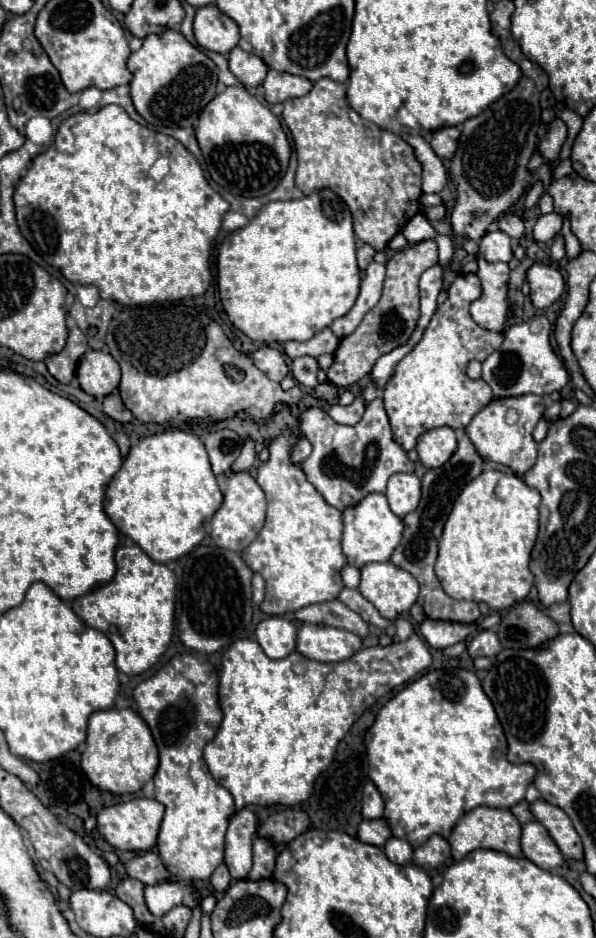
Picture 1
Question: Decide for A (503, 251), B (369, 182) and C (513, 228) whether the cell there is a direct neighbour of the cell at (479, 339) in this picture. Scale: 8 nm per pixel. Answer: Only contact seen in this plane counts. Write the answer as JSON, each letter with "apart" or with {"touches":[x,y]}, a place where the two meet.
{"A":"apart","B":"apart","C":"apart"}

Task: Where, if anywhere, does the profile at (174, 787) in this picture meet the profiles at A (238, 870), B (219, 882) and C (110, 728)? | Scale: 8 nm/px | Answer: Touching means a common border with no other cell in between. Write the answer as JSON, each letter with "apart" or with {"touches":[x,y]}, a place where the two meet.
{"A":{"touches":[224,838]},"B":{"touches":[214,870]},"C":{"touches":[153,740]}}

